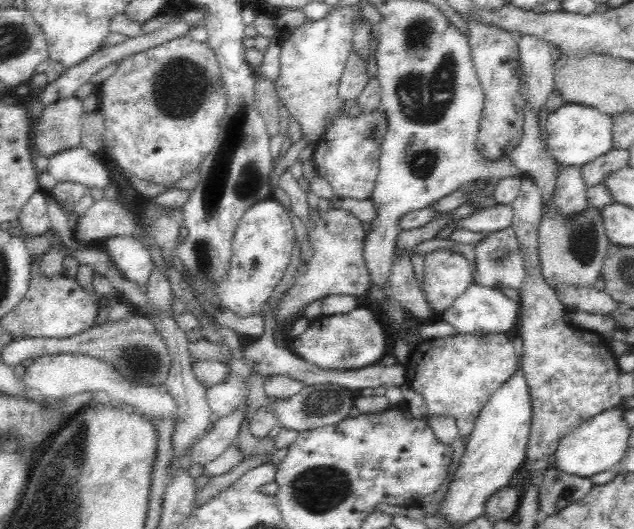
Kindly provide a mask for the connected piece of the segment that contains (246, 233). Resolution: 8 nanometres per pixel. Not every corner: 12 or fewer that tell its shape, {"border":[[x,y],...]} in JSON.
{"border":[[273,196],[246,209],[225,281],[238,317],[262,313],[296,242]]}

